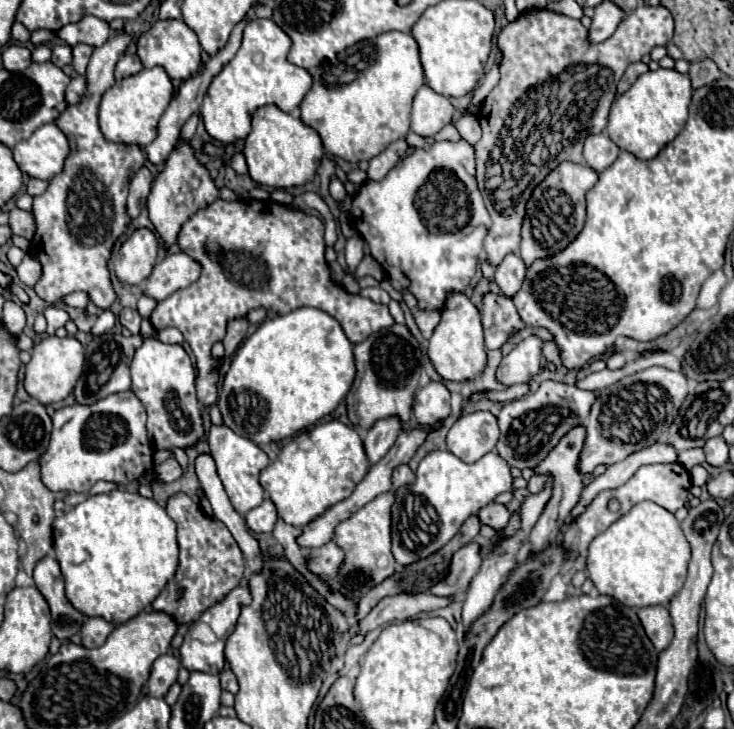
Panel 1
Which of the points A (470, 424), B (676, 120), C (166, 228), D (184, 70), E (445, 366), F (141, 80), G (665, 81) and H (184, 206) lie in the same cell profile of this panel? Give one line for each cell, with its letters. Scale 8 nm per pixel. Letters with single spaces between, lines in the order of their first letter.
A
B G
C H
D
E
F

